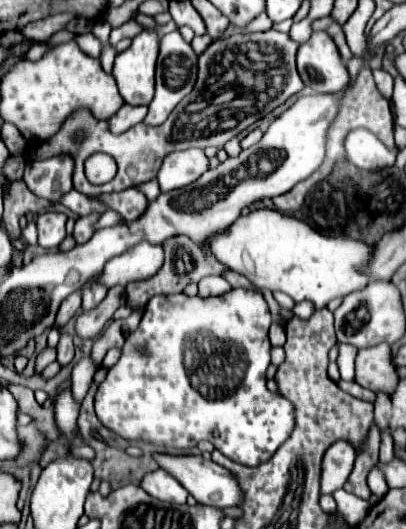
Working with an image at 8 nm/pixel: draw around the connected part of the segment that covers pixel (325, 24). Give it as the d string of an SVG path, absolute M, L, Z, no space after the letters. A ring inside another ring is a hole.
M324 16L324 18L316 20L316 28L322 28L322 30L326 30L332 36L332 40L336 42L336 46L340 50L342 60L348 62L348 58L352 56L352 52L350 52L350 48L346 44L346 36L344 36L344 30L342 30L342 24L338 24L332 16Z

